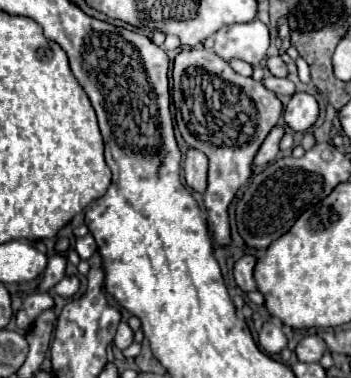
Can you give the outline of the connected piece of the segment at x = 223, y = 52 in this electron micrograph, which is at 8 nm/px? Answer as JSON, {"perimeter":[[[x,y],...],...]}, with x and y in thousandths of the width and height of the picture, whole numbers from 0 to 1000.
{"perimeter":[[[726,50],[681,66],[641,66],[613,87],[607,135],[630,156],[692,156],[709,172],[738,172],[766,130],[766,77]]]}

